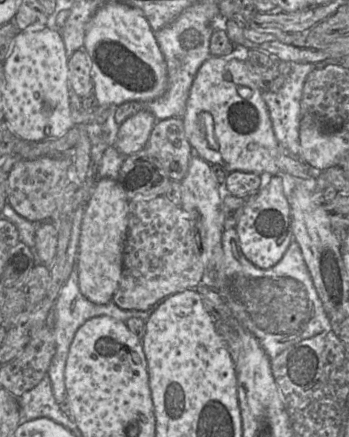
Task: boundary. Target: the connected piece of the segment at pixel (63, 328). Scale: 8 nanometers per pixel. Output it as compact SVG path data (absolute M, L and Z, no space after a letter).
M75 263L73 265L72 273L69 279L62 287L56 299L54 309L50 310L46 320L46 325L53 330L56 340L56 352L53 356L47 374L51 380L53 395L58 405L59 403L63 402L64 398L66 398L67 395L65 386L65 367L69 350L76 332L86 321L98 316L110 316L122 322L126 322L129 318L132 317L141 318L146 322L153 311L154 310L125 310L120 308L113 300L104 305L99 305L91 302L82 294L80 290L78 264Z

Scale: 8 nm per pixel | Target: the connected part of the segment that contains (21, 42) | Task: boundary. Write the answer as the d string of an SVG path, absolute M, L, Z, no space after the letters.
M60 30L18 32L3 67L4 121L15 135L25 141L44 141L62 137L75 125L69 104L68 55Z

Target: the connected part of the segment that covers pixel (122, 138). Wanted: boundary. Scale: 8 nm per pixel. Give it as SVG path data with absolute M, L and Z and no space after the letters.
M142 110L119 125L114 146L124 156L144 149L157 120L148 111Z

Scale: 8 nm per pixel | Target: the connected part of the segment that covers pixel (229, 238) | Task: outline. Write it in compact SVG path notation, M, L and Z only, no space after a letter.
M235 228L224 230L222 248L223 257L216 270L206 270L200 284L214 287L220 293L240 324L258 339L270 359L295 343L333 330L333 324L317 293L298 243L292 241L281 260L268 269L256 267L245 257Z

